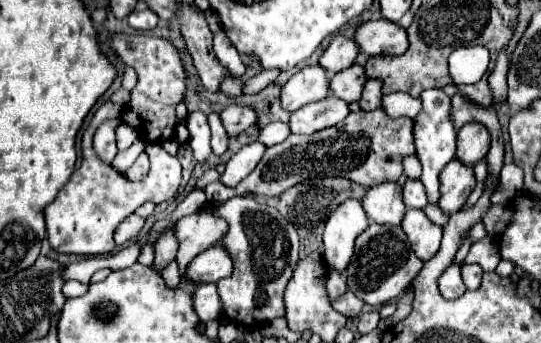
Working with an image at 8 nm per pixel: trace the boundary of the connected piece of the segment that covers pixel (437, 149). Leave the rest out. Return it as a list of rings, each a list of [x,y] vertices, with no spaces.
[[[426,89],[422,95],[424,111],[414,119],[414,145],[416,155],[422,161],[422,177],[420,181],[426,187],[428,203],[438,205],[440,201],[440,173],[454,159],[456,151],[456,129],[450,121],[450,97],[442,89]]]

